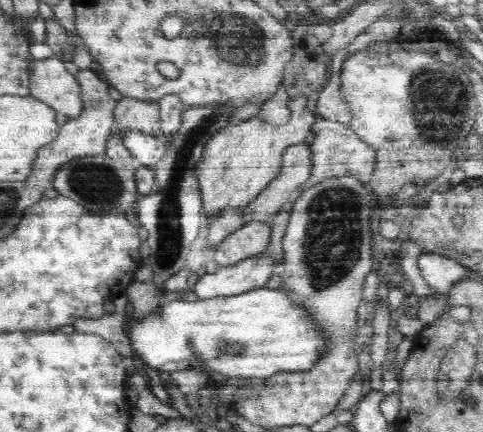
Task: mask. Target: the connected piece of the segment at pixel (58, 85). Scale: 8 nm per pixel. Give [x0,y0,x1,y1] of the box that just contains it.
[30,55,83,118]

